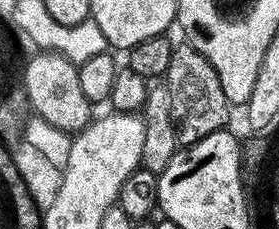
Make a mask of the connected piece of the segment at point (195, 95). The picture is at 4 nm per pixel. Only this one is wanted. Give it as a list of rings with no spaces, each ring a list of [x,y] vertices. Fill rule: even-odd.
[[[181,43],[172,50],[169,70],[163,78],[171,91],[170,117],[173,120],[174,133],[178,146],[188,147],[199,143],[199,139],[207,139],[207,135],[217,133],[230,123],[231,106],[227,95],[223,95],[223,83],[219,83],[219,75],[215,75],[215,67],[207,63],[207,59],[195,47]]]

